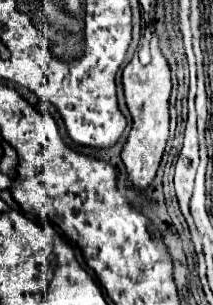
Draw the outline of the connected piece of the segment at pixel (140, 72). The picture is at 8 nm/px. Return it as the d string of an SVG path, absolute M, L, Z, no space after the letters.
M151 34L149 40L151 50L151 62L141 64L139 56L135 56L125 68L123 68L123 88L125 88L125 102L133 116L133 126L129 132L129 138L123 146L121 160L127 168L127 174L131 182L139 188L147 188L155 172L159 168L167 138L169 138L169 96L171 96L171 70L169 64L159 50L159 38L157 34Z

